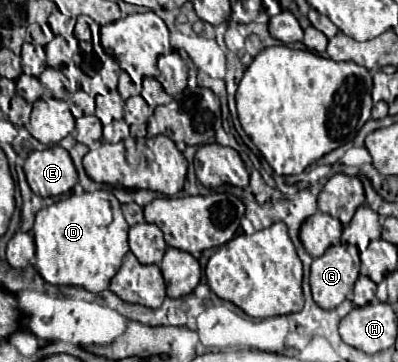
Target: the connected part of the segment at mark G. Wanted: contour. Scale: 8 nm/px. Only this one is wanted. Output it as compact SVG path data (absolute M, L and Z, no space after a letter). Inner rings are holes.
M335 244L311 264L311 292L321 308L337 308L359 277L359 250L354 245Z

